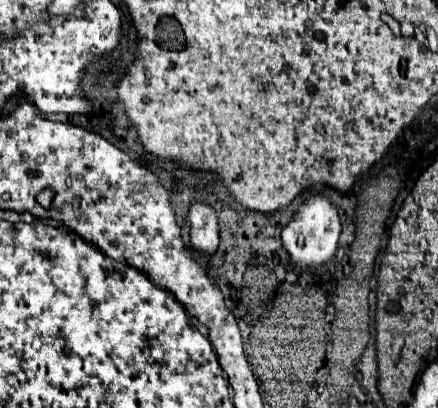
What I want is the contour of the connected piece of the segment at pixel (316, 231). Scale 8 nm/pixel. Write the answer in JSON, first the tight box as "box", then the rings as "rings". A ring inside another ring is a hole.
{"box":[282,193,342,267],"rings":[[[316,193],[310,199],[306,199],[304,205],[298,207],[292,221],[282,229],[282,243],[288,249],[288,253],[296,265],[300,265],[300,267],[324,265],[336,253],[340,231],[342,231],[342,225],[340,225],[336,207],[330,203],[330,199],[326,195]]]}

